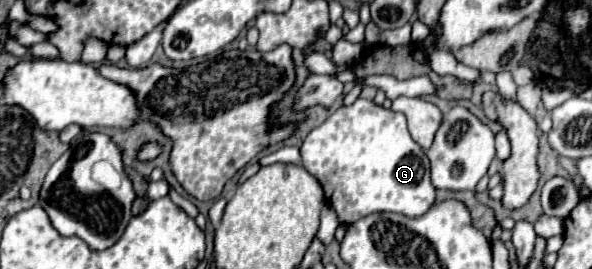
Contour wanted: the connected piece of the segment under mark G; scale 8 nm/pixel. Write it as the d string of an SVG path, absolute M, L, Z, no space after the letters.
M357 98L351 106L335 110L321 126L313 128L301 144L303 168L323 186L325 198L339 216L341 226L351 226L363 216L375 212L397 212L409 218L421 216L435 202L435 188L429 178L429 158L421 146L409 136L403 114L377 106L373 100Z

